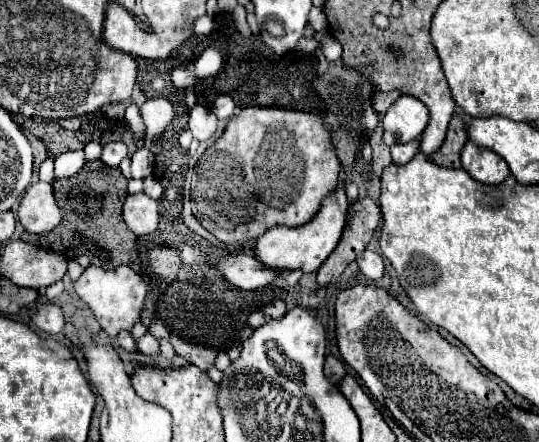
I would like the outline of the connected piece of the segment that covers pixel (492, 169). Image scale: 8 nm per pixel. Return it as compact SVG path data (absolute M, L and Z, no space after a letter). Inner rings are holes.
M467 141L461 151L463 169L485 185L499 185L509 177L507 163L493 151L477 147L473 141Z

